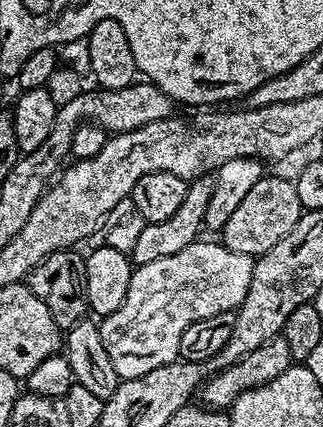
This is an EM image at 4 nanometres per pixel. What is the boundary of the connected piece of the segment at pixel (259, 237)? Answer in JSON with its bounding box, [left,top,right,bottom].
[220,173,304,257]

